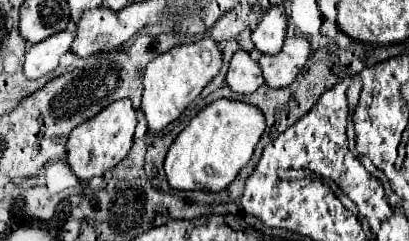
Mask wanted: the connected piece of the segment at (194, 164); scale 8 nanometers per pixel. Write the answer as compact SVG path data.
M232 99L212 101L190 119L190 123L166 151L164 171L170 187L184 191L226 189L236 179L238 171L250 161L252 151L264 133L264 127L266 121L258 107Z

